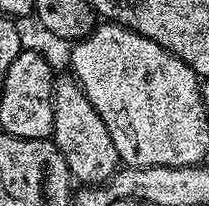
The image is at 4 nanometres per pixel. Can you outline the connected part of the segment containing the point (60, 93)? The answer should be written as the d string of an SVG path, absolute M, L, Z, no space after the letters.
M66 74L62 80L60 77L53 85L53 135L51 139L63 154L69 172L78 185L108 185L109 179L117 173L121 164L119 150L115 150L115 142L111 142L111 130L107 130L107 122L99 118L99 110L91 106L91 98L87 98L81 85L69 74Z

